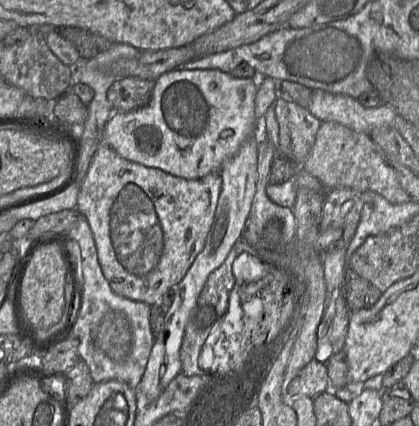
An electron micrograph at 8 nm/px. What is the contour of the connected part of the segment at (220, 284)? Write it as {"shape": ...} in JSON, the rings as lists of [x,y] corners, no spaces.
{"shape":[[[240,237],[233,245],[224,262],[214,270],[207,278],[207,281],[197,299],[196,305],[190,313],[185,326],[185,332],[180,349],[180,359],[182,364],[181,373],[185,376],[201,376],[202,370],[198,366],[198,357],[204,348],[208,335],[217,329],[226,314],[228,306],[228,297],[235,280],[232,275],[232,263],[236,257],[241,254],[249,254],[258,257],[258,253],[249,246],[249,244]]]}

